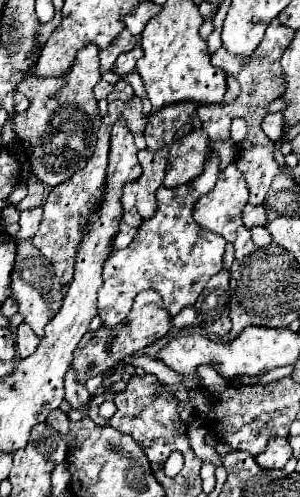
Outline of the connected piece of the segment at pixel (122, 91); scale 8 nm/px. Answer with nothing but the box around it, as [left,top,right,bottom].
[107,81,133,101]

